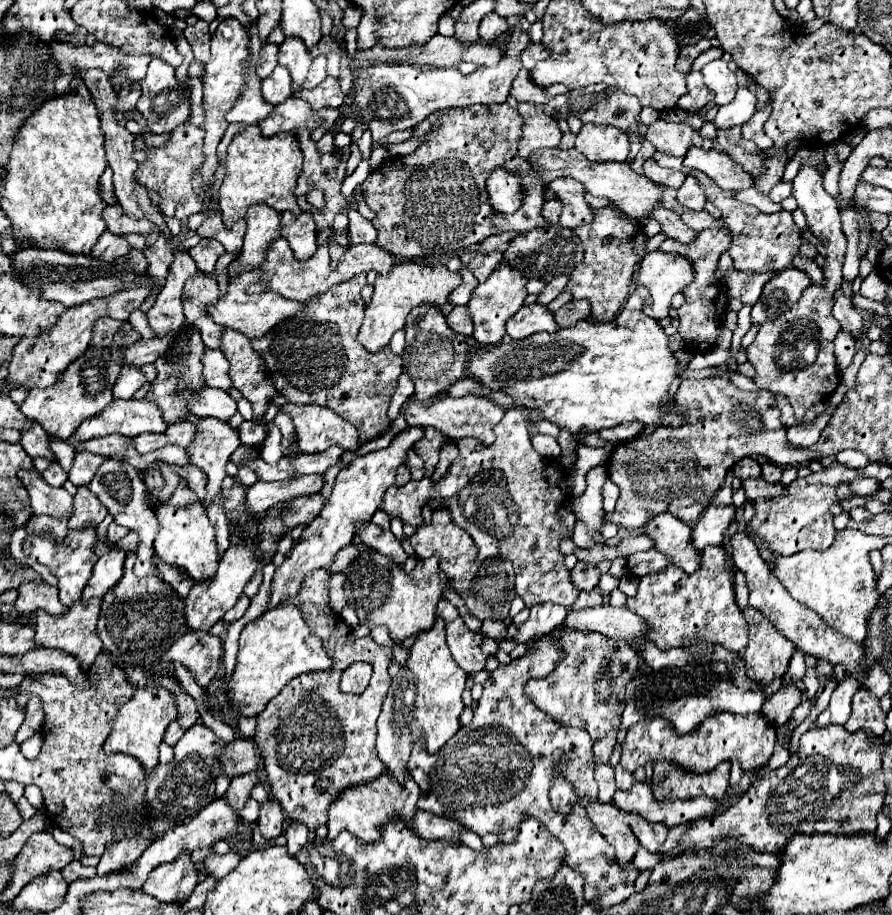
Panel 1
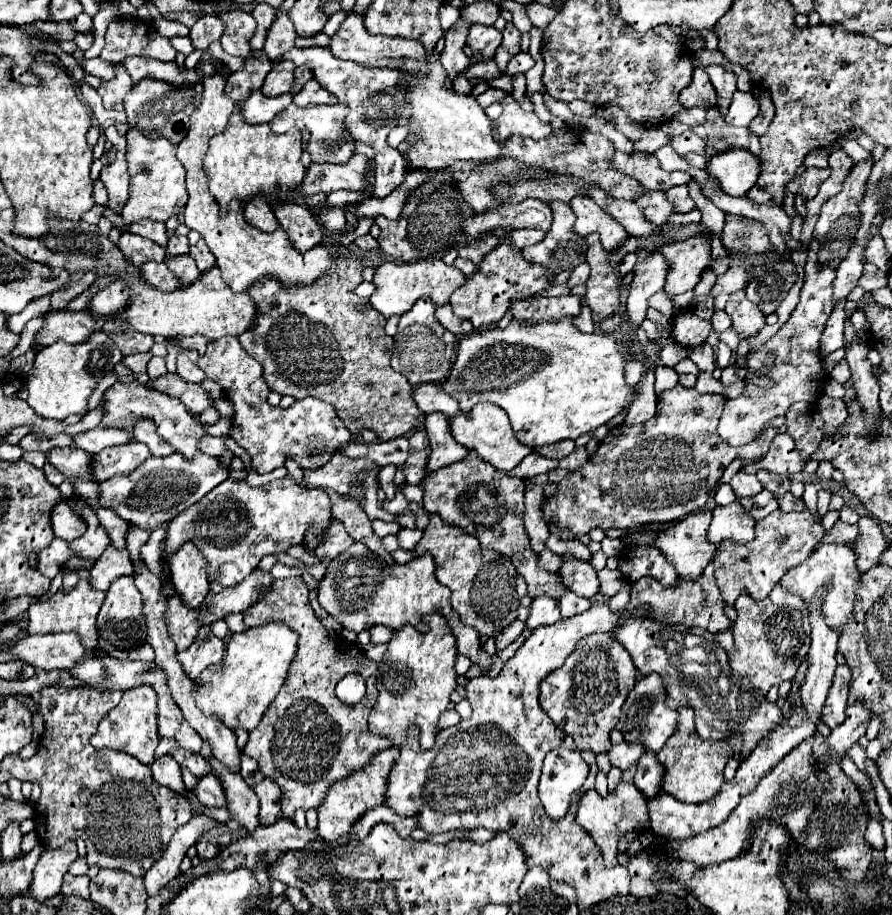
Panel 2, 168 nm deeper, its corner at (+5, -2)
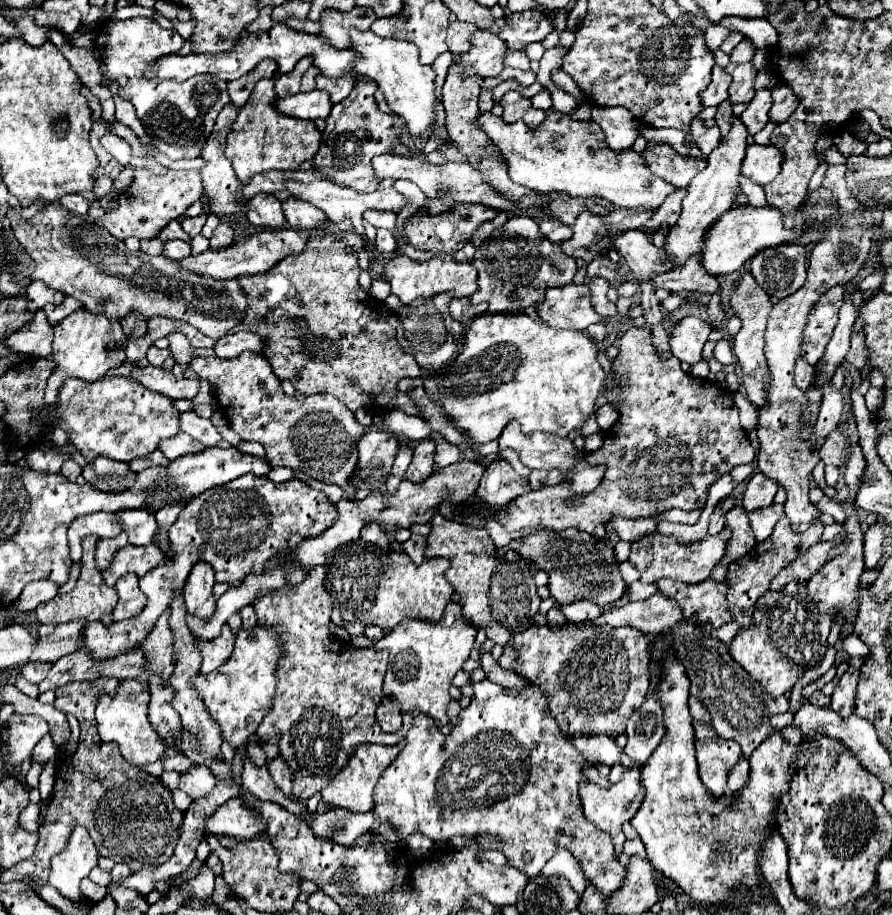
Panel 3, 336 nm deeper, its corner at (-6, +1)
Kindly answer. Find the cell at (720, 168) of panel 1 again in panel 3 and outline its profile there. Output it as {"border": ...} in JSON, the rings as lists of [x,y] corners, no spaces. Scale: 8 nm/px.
{"border":[[[749,145],[745,151],[741,173],[757,185],[771,183],[781,173],[783,153],[773,145]]]}

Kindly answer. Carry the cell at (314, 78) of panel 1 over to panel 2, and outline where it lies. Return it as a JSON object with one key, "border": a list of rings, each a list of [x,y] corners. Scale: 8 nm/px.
{"border":[[[298,66],[296,72],[294,72],[294,84],[290,88],[290,94],[296,94],[308,80],[314,78],[314,72],[308,68],[308,66]]]}

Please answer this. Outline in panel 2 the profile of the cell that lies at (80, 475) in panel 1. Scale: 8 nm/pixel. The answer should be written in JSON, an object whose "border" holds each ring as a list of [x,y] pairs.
{"border":[[[138,442],[104,448],[102,452],[92,456],[92,464],[90,464],[92,478],[94,478],[94,482],[104,482],[116,474],[130,474],[148,456],[150,456],[148,446],[138,444]]]}

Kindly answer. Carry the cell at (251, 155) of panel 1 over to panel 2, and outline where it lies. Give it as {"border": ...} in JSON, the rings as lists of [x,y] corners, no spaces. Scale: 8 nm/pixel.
{"border":[[[236,108],[228,126],[210,140],[210,148],[204,158],[210,194],[216,198],[222,216],[228,214],[228,204],[234,198],[246,200],[256,194],[286,196],[288,192],[296,190],[306,174],[306,168],[300,162],[300,154],[300,130],[292,128],[284,134],[274,134],[268,124],[250,126],[242,122],[242,116]]]}

